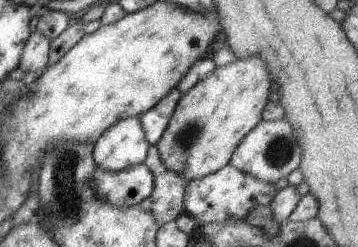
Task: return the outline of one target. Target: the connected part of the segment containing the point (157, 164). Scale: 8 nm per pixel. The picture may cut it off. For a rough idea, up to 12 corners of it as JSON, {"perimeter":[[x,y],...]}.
{"perimeter":[[154,145],[150,212],[163,225],[184,212],[188,181],[163,166]]}

